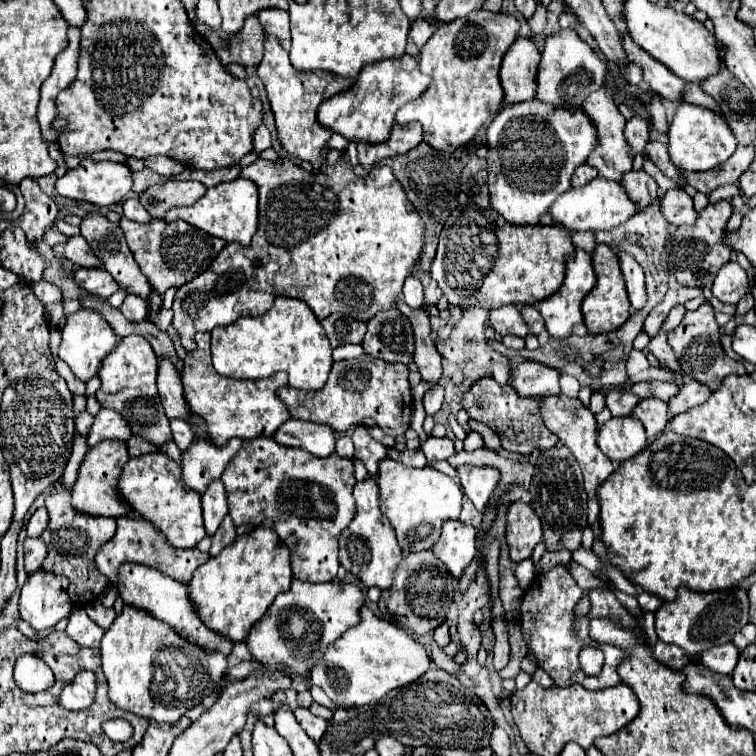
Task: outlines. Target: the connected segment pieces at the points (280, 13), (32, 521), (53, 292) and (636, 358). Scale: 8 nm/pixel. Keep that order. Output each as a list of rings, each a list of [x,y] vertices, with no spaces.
[[[261,10],[259,14],[261,26],[265,34],[273,34],[281,40],[285,50],[291,48],[291,34],[289,34],[289,12],[287,10]]]
[[[45,508],[35,510],[35,514],[29,518],[29,524],[27,524],[27,536],[39,536],[47,528],[47,522],[49,522],[47,510]]]
[[[39,280],[39,282],[29,282],[29,286],[33,288],[33,293],[43,302],[43,304],[53,304],[53,302],[63,302],[61,290],[47,280]]]
[[[631,350],[627,358],[627,374],[631,382],[641,382],[641,380],[661,380],[661,382],[673,382],[673,372],[669,368],[659,368],[651,366],[647,356],[639,350]]]

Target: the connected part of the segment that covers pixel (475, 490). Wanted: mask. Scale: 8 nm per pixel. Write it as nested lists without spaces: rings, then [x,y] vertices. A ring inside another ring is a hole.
[[[459,466],[457,468],[459,482],[463,486],[465,496],[475,504],[475,508],[481,512],[493,494],[495,486],[499,484],[499,470],[491,466]]]

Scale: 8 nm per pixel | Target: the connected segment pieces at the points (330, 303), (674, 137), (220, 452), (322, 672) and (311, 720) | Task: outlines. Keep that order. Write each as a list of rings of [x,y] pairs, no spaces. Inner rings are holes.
[[[341,152],[325,172],[307,172],[289,158],[281,158],[277,162],[257,160],[243,168],[241,178],[253,180],[259,188],[259,246],[255,246],[255,240],[249,246],[229,242],[207,272],[177,290],[173,326],[187,352],[197,348],[193,340],[197,332],[211,332],[215,326],[227,326],[239,316],[259,316],[271,308],[277,296],[307,302],[319,320],[333,312],[341,312],[367,322],[377,312],[395,306],[403,282],[411,274],[423,248],[423,222],[389,166],[377,166],[361,178],[353,172],[349,156]]]
[[[683,102],[677,108],[675,118],[669,126],[669,144],[667,146],[669,146],[671,162],[679,170],[703,172],[703,170],[711,170],[713,166],[721,166],[721,162],[727,162],[737,148],[737,140],[733,132],[729,130],[727,122],[719,114],[715,114],[709,108]]]
[[[195,438],[187,450],[181,450],[181,478],[185,486],[201,492],[209,482],[221,478],[225,466],[241,450],[243,440],[233,438],[223,448],[213,448],[205,440]]]
[[[365,606],[361,610],[361,622],[335,640],[323,654],[323,660],[311,670],[311,684],[323,688],[337,706],[363,706],[381,700],[395,688],[415,682],[431,668],[431,662],[423,644],[411,638],[403,628],[377,618]],[[329,668],[343,672],[339,682],[331,682]]]
[[[297,708],[293,714],[295,714],[297,722],[301,724],[301,728],[303,728],[315,742],[321,742],[323,734],[325,734],[325,730],[327,730],[327,726],[329,726],[329,722],[323,720],[323,718],[313,716],[307,708]]]

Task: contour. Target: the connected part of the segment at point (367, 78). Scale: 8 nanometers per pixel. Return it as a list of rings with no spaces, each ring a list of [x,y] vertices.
[[[409,54],[401,58],[389,58],[385,62],[375,62],[373,66],[363,68],[365,70],[361,70],[357,82],[349,90],[325,100],[319,106],[317,118],[323,126],[343,134],[351,142],[379,144],[389,138],[389,132],[395,124],[395,112],[403,104],[419,98],[429,88],[431,78],[419,70],[417,58]]]

